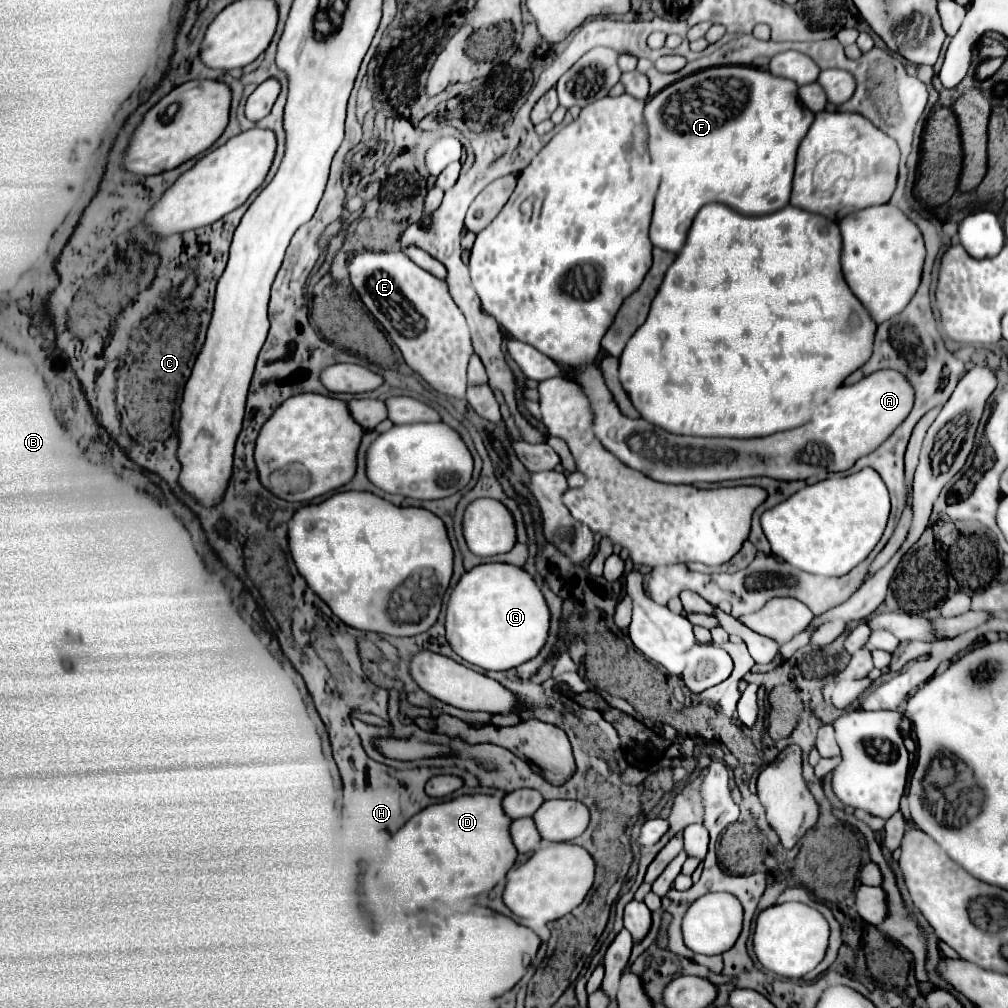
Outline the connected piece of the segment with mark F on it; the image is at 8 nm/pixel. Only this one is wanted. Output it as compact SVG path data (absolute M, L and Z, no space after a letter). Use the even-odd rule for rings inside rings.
M713 66L663 88L647 100L643 116L649 128L649 156L661 172L649 230L655 248L677 254L685 244L695 214L709 202L731 206L747 216L771 214L789 204L795 154L813 122L813 112L803 104L799 106L797 84L793 80L753 66Z

